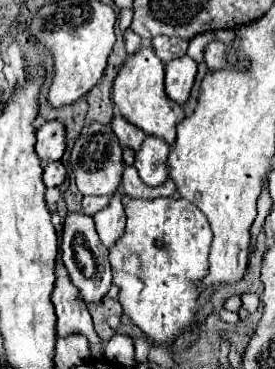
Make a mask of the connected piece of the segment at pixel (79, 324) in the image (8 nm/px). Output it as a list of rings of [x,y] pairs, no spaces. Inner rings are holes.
[[[68,275],[56,279],[52,303],[56,307],[56,317],[58,317],[56,323],[58,337],[66,337],[70,333],[84,333],[90,339],[90,353],[102,351],[102,345],[98,343],[98,337],[92,327],[92,317],[88,313],[88,307]]]

